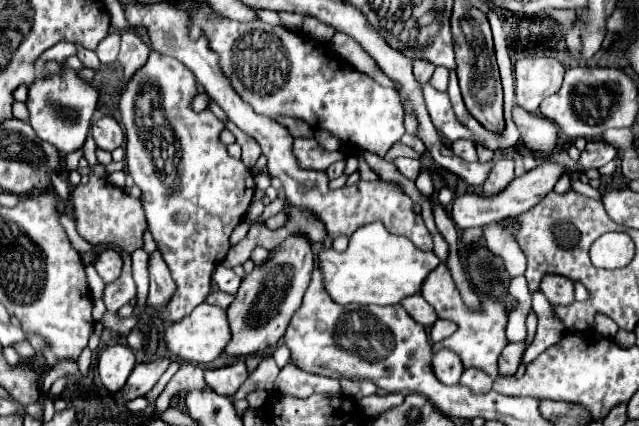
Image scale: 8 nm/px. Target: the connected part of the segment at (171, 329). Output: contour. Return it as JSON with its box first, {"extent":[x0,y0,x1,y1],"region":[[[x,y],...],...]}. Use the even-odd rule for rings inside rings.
{"extent":[162,304,230,364],"region":[[[210,304],[196,306],[186,318],[166,326],[162,332],[162,340],[164,340],[166,348],[176,358],[192,362],[192,364],[208,364],[214,358],[218,358],[222,354],[224,346],[228,344],[228,338],[230,338],[230,328],[226,322],[226,310],[210,306]]]}

